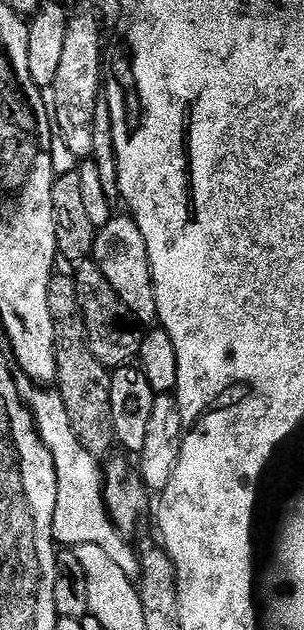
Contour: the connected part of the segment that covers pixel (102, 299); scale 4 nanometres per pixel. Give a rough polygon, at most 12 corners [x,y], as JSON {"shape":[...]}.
{"shape":[[94,258],[77,260],[79,315],[109,370],[138,357],[145,332]]}

